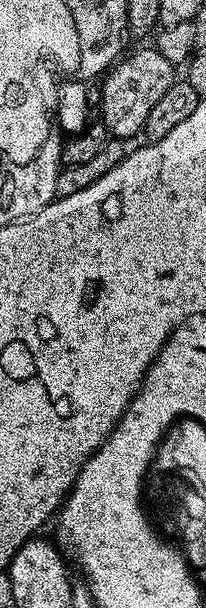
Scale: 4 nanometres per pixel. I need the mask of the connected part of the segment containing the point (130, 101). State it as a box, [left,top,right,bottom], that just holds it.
[98,45,177,140]

